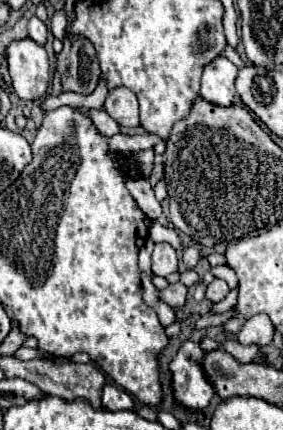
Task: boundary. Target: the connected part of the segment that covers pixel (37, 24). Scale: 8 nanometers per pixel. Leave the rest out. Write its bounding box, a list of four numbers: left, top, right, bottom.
[28,16,48,46]

